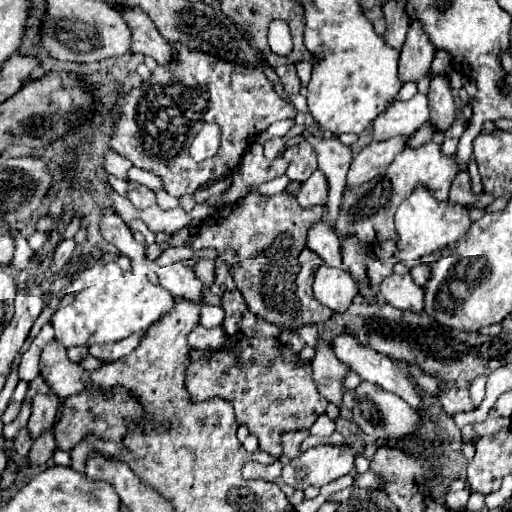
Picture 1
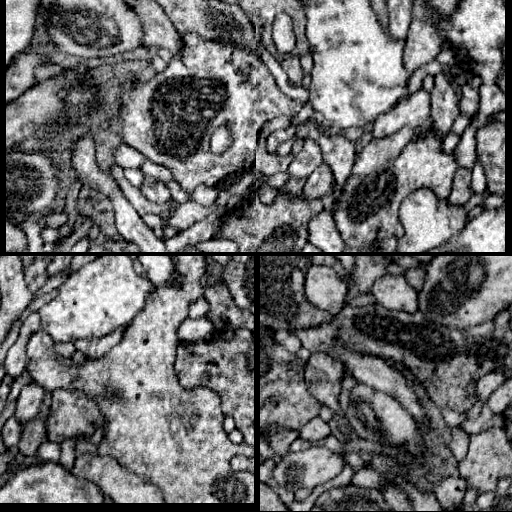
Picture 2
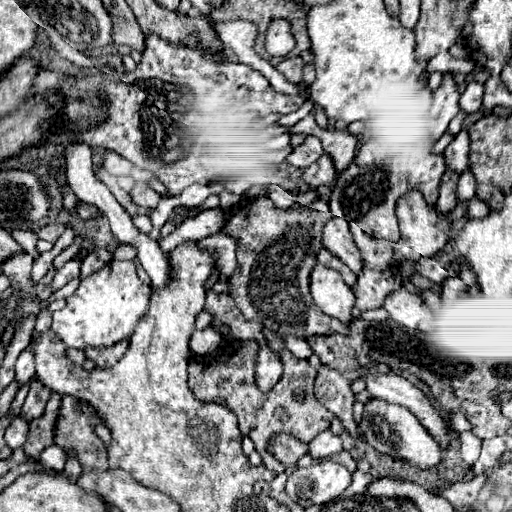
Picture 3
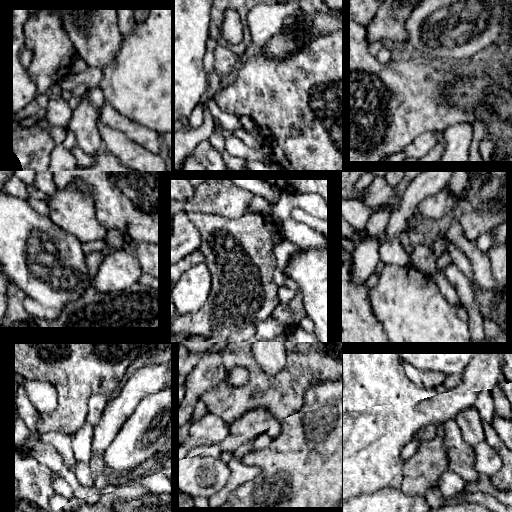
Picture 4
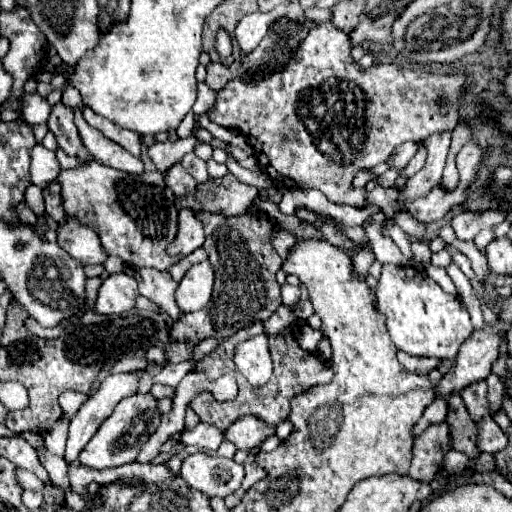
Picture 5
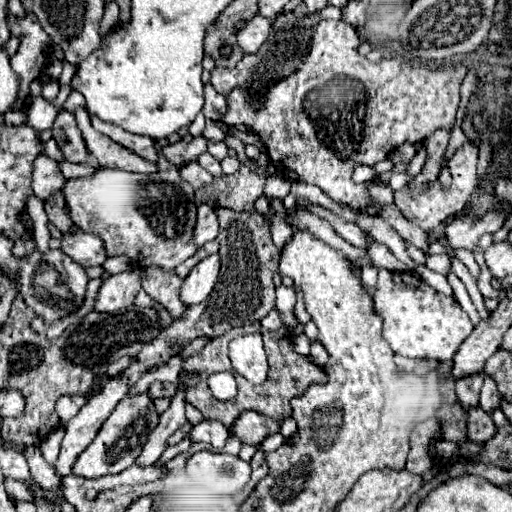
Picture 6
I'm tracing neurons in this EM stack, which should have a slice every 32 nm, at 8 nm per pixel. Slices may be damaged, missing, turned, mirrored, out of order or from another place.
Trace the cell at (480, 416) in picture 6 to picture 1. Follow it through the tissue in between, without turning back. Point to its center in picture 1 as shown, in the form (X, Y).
(23, 442)

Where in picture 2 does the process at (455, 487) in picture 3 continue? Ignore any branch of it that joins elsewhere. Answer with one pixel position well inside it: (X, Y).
(450, 492)

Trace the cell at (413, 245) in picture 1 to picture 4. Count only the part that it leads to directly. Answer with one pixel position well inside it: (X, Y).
(72, 212)

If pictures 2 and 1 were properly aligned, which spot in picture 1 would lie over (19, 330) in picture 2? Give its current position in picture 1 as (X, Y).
(32, 338)

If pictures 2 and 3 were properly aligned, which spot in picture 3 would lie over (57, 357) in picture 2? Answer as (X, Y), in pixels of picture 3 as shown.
(67, 360)

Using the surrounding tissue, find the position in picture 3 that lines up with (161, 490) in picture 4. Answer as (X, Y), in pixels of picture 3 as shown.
(360, 489)

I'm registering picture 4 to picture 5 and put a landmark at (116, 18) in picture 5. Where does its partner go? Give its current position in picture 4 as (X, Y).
(136, 16)

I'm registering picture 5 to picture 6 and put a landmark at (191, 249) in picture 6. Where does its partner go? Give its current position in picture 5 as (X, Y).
(181, 255)

